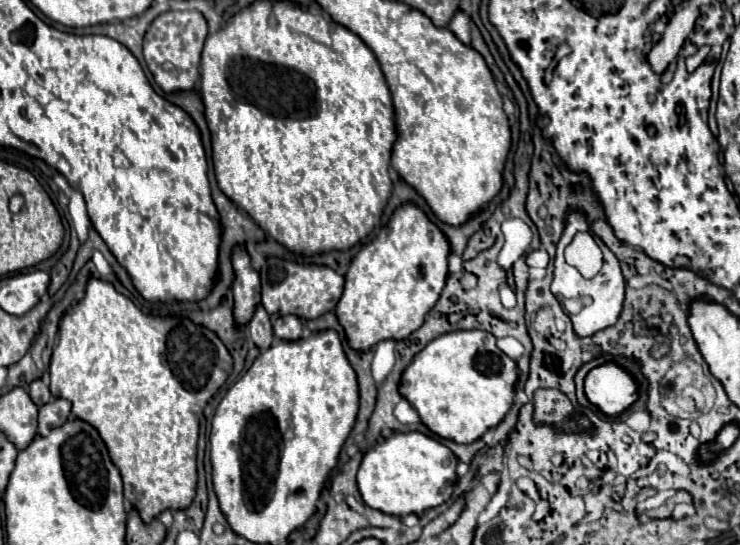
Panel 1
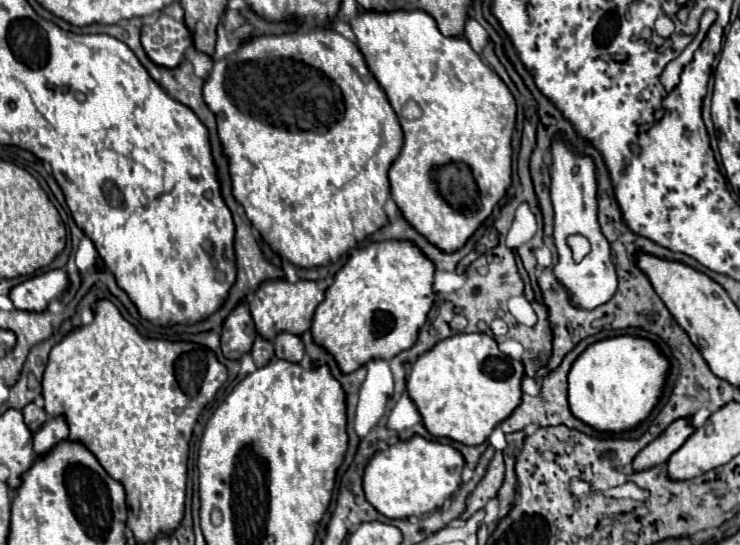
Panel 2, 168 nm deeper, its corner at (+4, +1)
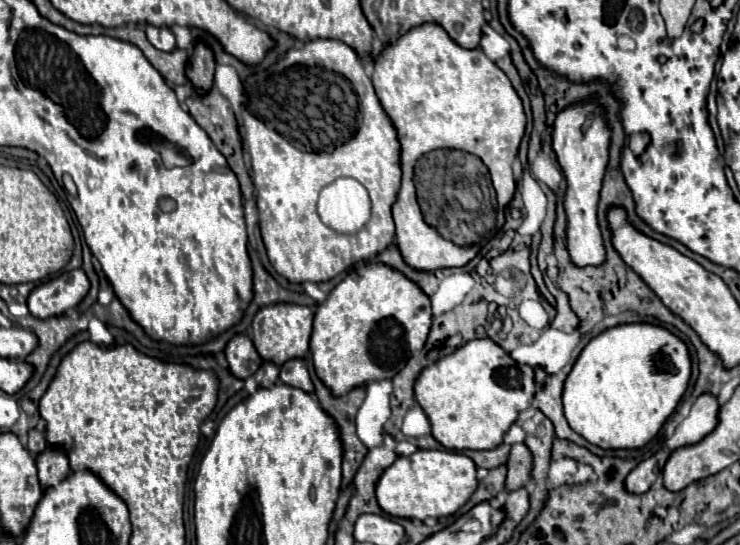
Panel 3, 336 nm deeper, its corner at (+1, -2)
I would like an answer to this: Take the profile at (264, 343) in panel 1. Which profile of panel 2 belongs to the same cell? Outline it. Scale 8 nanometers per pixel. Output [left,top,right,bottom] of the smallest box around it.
[251,335,273,367]

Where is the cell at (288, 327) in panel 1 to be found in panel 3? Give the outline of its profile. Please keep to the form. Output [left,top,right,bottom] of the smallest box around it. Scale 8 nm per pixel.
[280,360,314,392]

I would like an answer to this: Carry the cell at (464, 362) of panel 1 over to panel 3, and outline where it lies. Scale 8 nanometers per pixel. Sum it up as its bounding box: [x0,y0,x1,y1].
[414,338,536,450]

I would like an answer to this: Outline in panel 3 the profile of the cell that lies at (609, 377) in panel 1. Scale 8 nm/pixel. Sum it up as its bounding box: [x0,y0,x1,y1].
[564,322,690,450]

